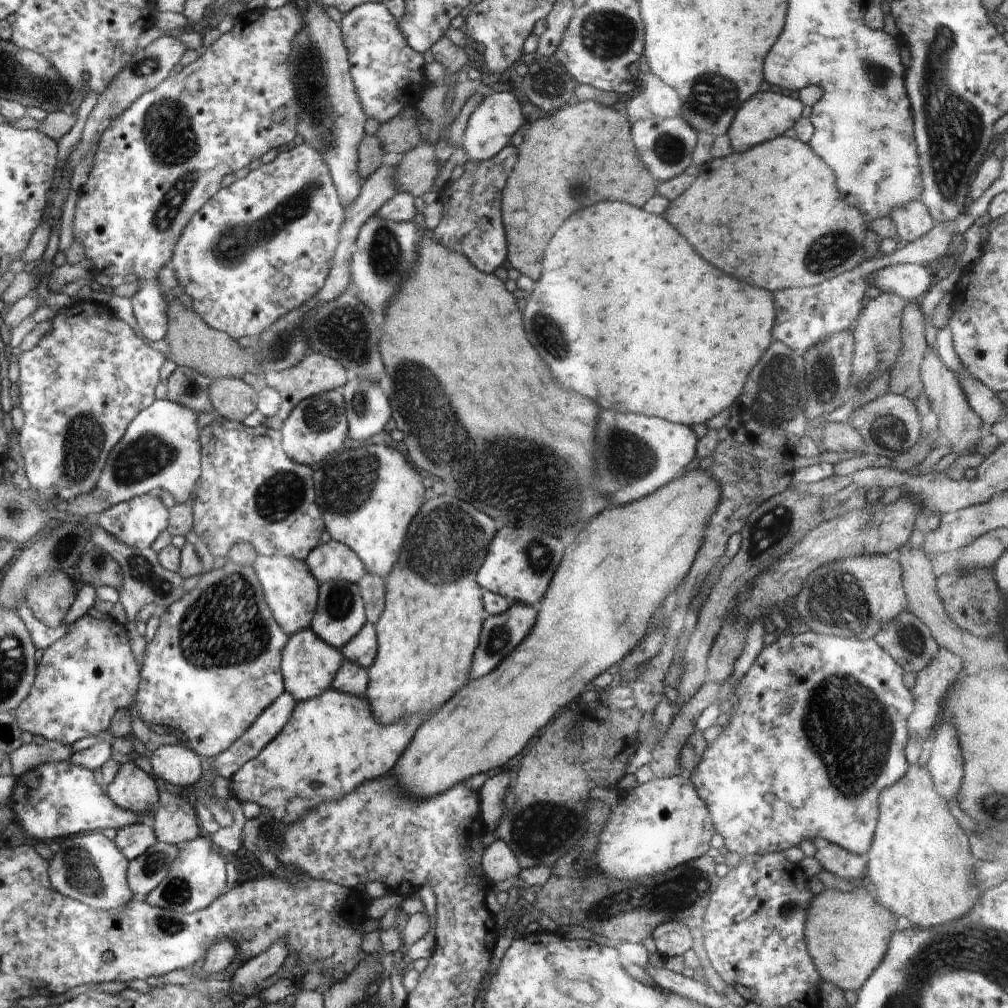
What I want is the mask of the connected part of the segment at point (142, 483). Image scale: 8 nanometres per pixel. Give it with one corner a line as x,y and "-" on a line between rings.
156,399
148,410
144,410
144,414
140,414
140,418
136,418
136,422
132,422
132,426
127,426
128,438
124,438
124,442
119,442
112,449
111,456
104,465
103,473
99,476
98,485
88,494
94,495
108,506
127,502
140,495
157,493
162,489
170,492
176,503
192,500
196,492
194,486
201,475
200,431
202,428
198,425
197,418
197,412
188,407
168,399

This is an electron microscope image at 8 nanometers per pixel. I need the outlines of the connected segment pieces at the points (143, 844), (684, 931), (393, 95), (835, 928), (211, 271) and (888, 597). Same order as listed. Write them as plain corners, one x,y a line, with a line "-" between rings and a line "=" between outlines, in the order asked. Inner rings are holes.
136,822
118,829
113,841
118,850
130,861
146,853
158,842
158,838
150,822
=
668,921
651,932
653,936
657,954
664,959
671,956
684,955
693,946
694,936
689,928
678,921
=
373,2
361,4
347,12
339,24
351,64
350,76
367,118
376,118
383,123
395,117
404,106
416,108
429,85
425,76
424,55
407,43
386,5
=
867,884
850,892
824,889
814,896
805,918
805,941
809,956
817,968
821,980
835,984
843,991
859,990
864,981
874,972
886,954
890,936
896,930
896,916
885,909
=
304,143
299,146
291,145
281,149
278,156
271,162
260,165
257,170
243,175
242,179
237,179
228,187
220,187
220,190
206,204
203,204
200,210
196,211
196,214
192,215
188,224
184,227
176,243
169,266
172,267
175,273
177,284
182,286
186,294
192,298
193,310
202,317
202,320
208,326
211,326
214,330
229,334
234,340
238,340
242,336
250,336
256,339
278,318
310,301
324,286
333,265
334,252
336,252
341,237
339,230
344,219
345,208
339,201
328,165
322,162
320,154
316,150
312,150
312,146
=
861,554
826,562
808,574
800,594
796,596
796,610
806,626
818,634
844,638
874,638
874,634
907,610
907,598
902,587
902,571
894,554

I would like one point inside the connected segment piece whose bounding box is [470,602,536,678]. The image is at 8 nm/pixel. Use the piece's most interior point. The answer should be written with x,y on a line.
500,633

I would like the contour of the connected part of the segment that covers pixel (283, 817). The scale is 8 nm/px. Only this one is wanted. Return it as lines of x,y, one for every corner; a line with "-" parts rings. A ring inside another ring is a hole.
332,688
325,690
320,698
296,701
288,724
260,750
256,758
248,760
232,775
231,794
240,803
256,802
260,807
268,808
273,817
284,824
294,824
308,810
308,806
312,808
324,800
338,800
362,782
386,776
410,744
416,728
424,721
420,716
408,715
398,724
388,726
386,723
386,726
382,726
380,721
376,722
366,700

